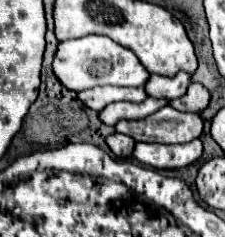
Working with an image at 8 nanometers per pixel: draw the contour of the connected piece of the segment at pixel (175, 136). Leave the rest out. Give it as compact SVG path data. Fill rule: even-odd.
M170 105L140 119L140 121L118 121L116 131L130 135L134 141L146 143L188 143L202 135L200 113L174 111Z

